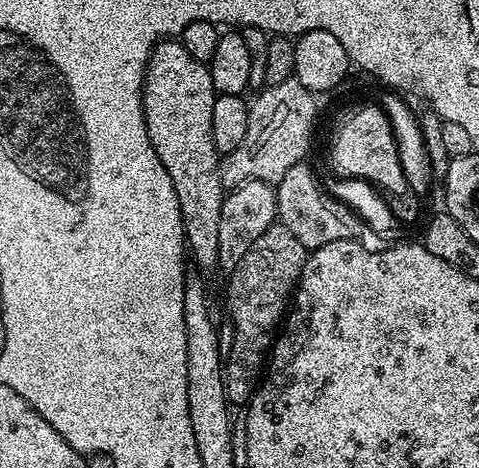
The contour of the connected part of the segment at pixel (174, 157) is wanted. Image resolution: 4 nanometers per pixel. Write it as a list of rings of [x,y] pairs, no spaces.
[[[181,41],[157,43],[146,67],[142,108],[146,132],[156,149],[156,157],[168,169],[176,197],[180,201],[182,228],[188,251],[202,267],[217,268],[219,222],[224,188],[220,170],[220,153],[212,141],[212,105],[216,92],[210,68],[188,54]]]

